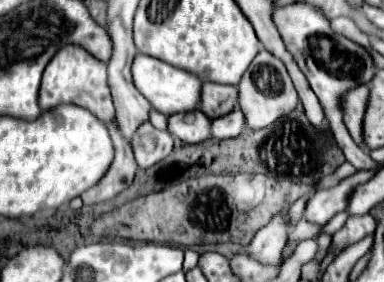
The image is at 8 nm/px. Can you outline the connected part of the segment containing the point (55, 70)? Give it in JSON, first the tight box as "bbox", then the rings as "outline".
{"bbox":[38,45,116,125],"outline":[[[64,45],[48,63],[44,75],[42,75],[42,85],[40,85],[40,95],[38,103],[42,111],[52,109],[62,103],[72,103],[78,107],[84,107],[96,117],[100,117],[106,125],[110,125],[116,119],[116,109],[108,85],[108,73],[106,73],[106,63],[96,59],[92,53],[88,53],[80,45]]]}

